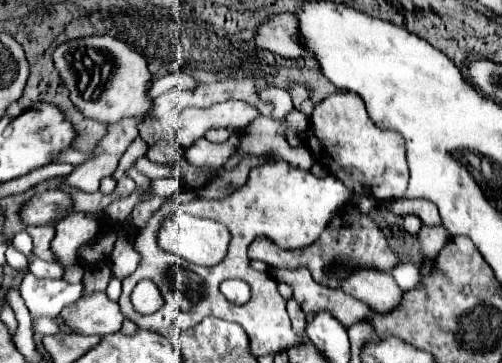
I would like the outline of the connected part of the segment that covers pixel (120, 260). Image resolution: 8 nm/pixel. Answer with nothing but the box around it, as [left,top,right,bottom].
[109,240,141,280]

